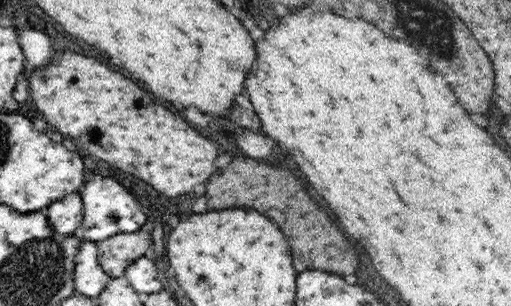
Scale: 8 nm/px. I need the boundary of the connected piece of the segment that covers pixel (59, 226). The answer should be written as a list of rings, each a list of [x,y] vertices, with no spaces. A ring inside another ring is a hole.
[[[69,194],[48,207],[47,221],[59,236],[71,236],[83,222],[84,206],[79,194]]]

